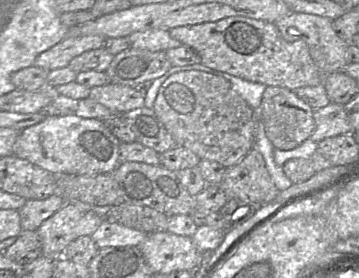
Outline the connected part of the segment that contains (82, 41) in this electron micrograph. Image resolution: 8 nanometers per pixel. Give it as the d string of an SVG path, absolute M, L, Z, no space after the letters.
M98 35L65 37L56 45L40 53L33 66L49 71L66 67L73 58L80 54L102 48L105 39L107 38Z

